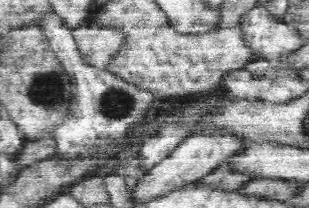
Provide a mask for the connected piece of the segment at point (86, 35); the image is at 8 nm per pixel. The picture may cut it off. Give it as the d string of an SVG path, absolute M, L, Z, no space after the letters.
M81 24L72 29L72 35L79 49L81 58L99 68L105 68L111 54L119 48L120 36L115 31L97 28L93 24Z

